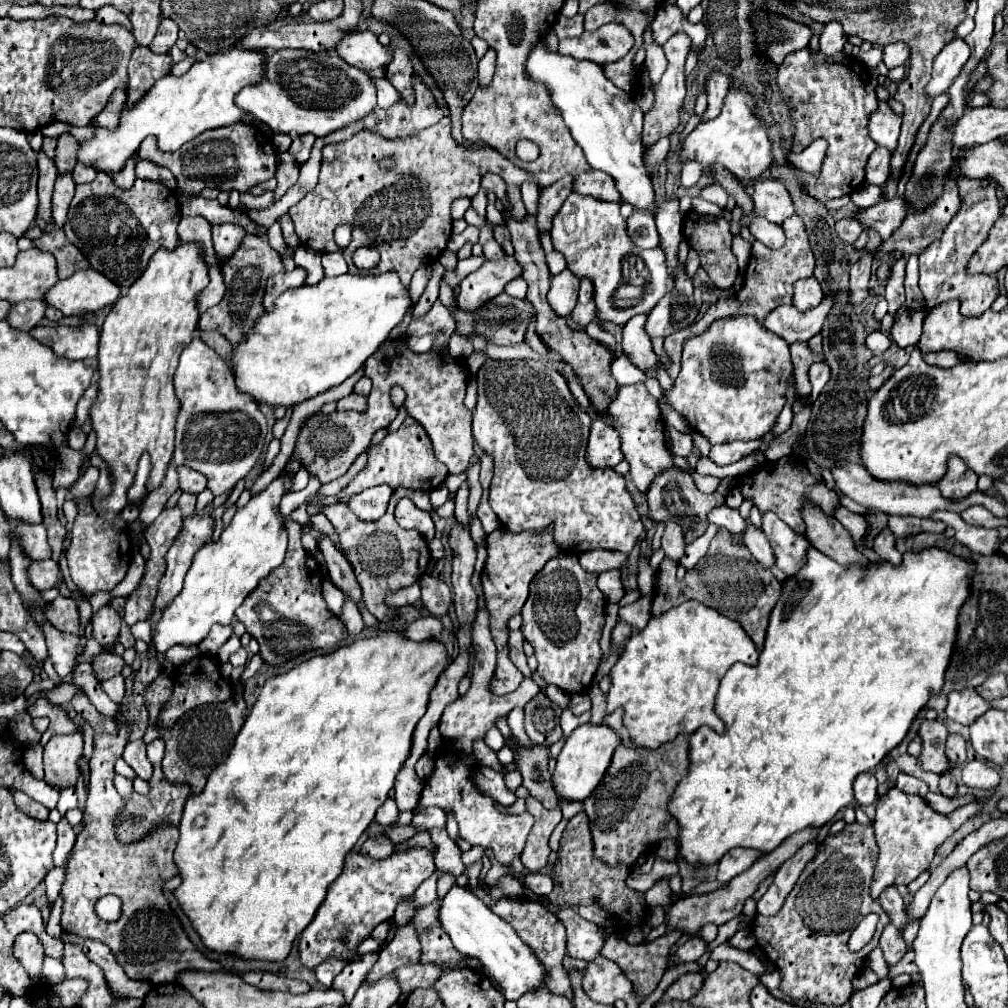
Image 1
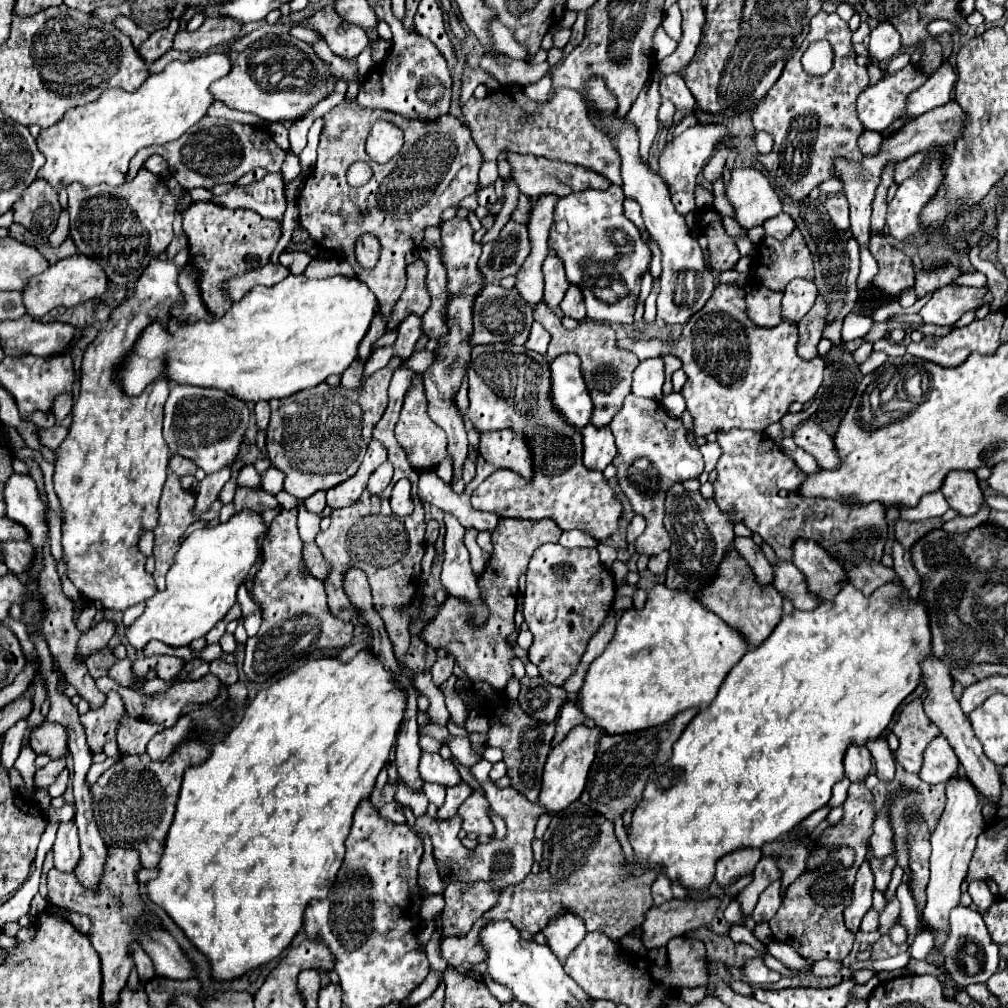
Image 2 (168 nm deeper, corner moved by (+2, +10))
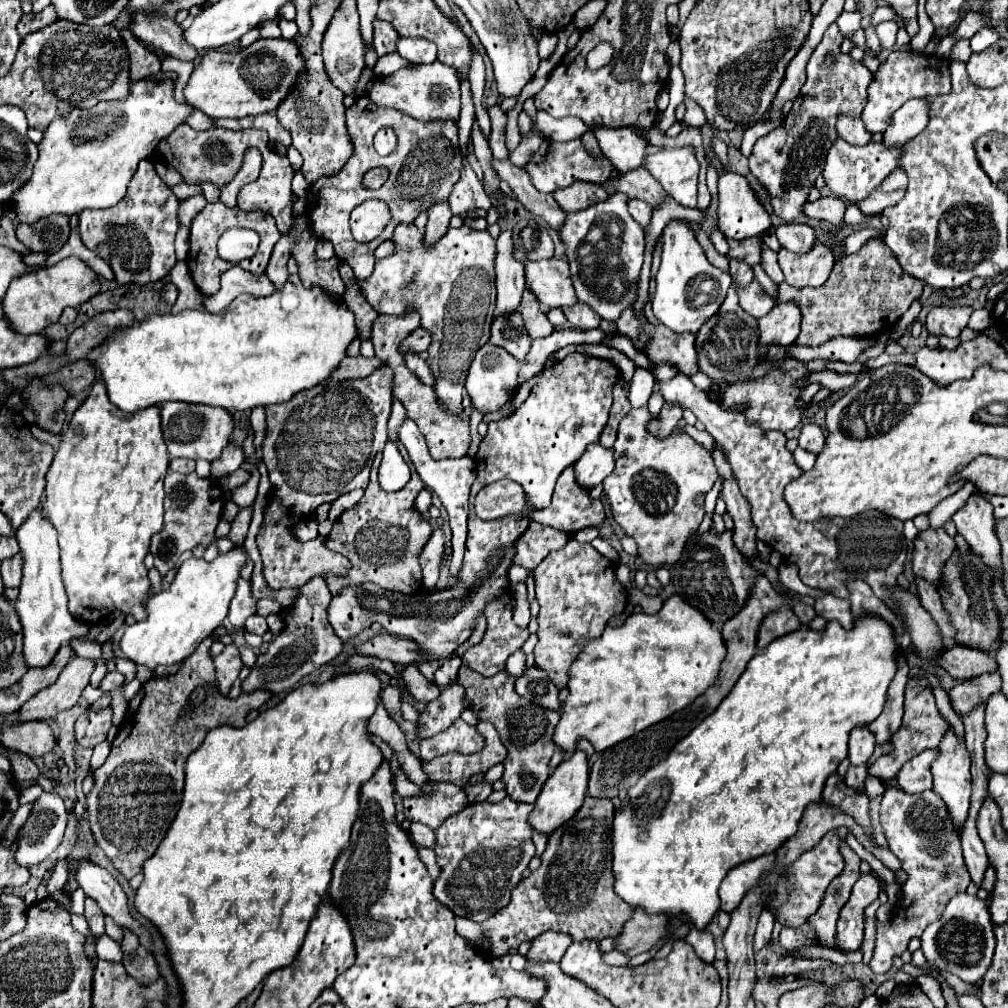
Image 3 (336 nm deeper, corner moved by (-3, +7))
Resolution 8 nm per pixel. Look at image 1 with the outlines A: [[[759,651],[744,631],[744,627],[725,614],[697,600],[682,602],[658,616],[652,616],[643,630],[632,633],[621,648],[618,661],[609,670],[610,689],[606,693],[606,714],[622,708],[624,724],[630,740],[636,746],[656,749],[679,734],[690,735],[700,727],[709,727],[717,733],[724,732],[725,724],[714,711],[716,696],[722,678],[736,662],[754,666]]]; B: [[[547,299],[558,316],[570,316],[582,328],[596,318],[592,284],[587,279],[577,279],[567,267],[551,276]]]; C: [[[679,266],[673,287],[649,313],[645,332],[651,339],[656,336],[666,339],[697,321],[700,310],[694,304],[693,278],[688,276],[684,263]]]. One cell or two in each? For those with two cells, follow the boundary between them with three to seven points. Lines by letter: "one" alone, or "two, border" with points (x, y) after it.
A: one
B: two, border (579, 280), (576, 303), (570, 315)
C: one

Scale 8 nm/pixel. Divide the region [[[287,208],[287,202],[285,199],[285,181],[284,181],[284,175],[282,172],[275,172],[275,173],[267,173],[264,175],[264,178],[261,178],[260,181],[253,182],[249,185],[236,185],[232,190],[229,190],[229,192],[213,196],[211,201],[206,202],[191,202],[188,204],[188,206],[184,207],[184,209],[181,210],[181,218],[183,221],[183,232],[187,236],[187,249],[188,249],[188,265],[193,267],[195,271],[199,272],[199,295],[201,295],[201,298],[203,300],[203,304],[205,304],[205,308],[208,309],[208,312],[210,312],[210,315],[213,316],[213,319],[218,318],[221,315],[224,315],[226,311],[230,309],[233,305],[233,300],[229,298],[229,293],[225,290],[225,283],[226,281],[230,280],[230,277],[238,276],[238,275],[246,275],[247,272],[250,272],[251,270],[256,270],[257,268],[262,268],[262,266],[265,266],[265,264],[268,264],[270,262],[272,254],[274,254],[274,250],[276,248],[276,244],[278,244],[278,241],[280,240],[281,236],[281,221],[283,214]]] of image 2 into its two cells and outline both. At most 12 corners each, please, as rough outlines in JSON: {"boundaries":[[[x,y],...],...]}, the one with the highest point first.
{"boundaries":[[[284,175],[236,185],[211,201],[248,209],[281,223]],[[212,201],[181,210],[213,319],[230,277],[270,262],[281,225]]]}

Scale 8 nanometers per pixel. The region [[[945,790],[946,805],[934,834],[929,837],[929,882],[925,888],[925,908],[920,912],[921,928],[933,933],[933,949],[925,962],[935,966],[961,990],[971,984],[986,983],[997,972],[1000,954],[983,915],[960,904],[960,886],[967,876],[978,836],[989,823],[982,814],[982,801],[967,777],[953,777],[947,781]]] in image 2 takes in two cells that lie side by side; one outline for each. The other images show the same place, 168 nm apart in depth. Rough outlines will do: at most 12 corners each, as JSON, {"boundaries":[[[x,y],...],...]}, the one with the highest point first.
{"boundaries":[[[953,777],[929,837],[925,962],[950,978],[943,944],[977,839],[989,822],[967,777]],[[958,905],[943,957],[958,989],[997,972],[983,915]]]}

